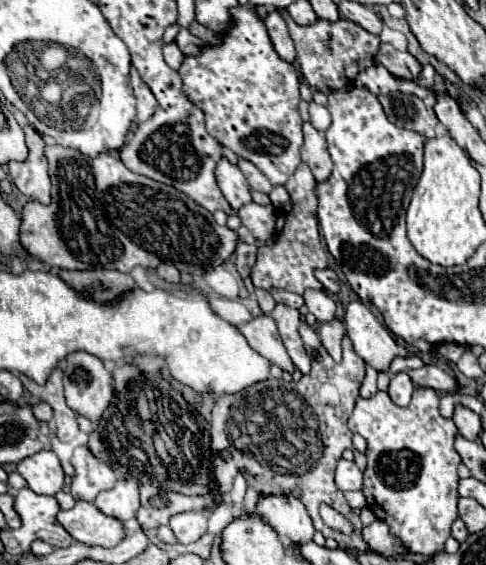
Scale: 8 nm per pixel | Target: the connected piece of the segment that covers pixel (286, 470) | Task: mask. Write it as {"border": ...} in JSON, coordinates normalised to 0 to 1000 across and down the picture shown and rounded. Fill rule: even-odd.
{"border":[[[619,570],[615,591],[632,627],[640,630],[640,658],[615,676],[591,680],[586,673],[553,669],[488,697],[463,697],[447,704],[434,743],[434,811],[442,821],[438,842],[451,853],[451,871],[467,871],[484,839],[504,839],[512,853],[504,874],[504,906],[525,903],[533,874],[603,874],[628,892],[648,938],[656,938],[669,952],[689,952],[698,970],[755,970],[743,952],[747,927],[739,913],[722,906],[706,871],[685,853],[693,814],[702,811],[706,796],[726,793],[726,765],[718,761],[714,743],[726,733],[730,708],[739,704],[739,687],[751,669],[751,641],[730,627],[714,595],[706,602],[706,637],[693,644],[685,634],[677,634],[677,627],[669,627],[648,581],[640,581],[632,570]],[[665,888],[702,906],[726,927],[722,945],[693,942],[660,920],[656,896]]]}

